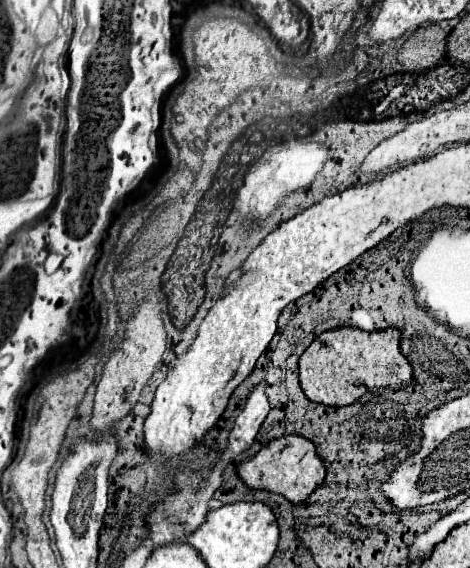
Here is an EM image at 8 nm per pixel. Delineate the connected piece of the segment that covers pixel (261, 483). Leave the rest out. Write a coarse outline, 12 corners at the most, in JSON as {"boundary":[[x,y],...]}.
{"boundary":[[281,435],[239,463],[251,489],[301,503],[325,465],[313,443]]}

